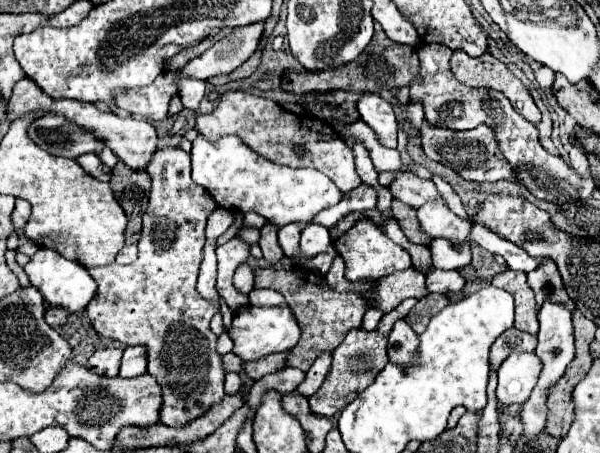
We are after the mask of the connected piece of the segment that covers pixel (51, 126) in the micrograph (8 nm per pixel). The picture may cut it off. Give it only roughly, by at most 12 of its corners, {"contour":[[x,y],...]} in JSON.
{"contour":[[63,116],[31,122],[29,138],[53,156],[101,152],[91,132]]}

